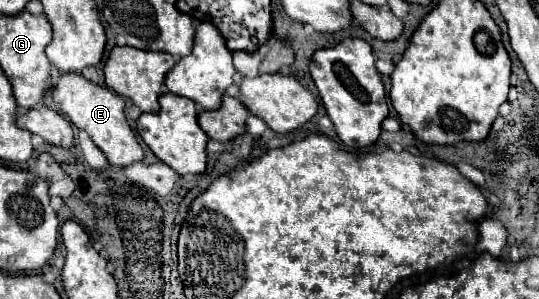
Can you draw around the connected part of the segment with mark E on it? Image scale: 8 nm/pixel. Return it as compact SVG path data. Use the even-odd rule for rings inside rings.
M61 74L59 82L53 84L51 88L51 96L53 96L57 110L71 124L85 130L89 138L103 150L103 154L107 156L111 164L125 168L143 158L143 148L139 146L131 126L125 120L125 112L123 112L125 100L119 94L85 80L81 74Z

